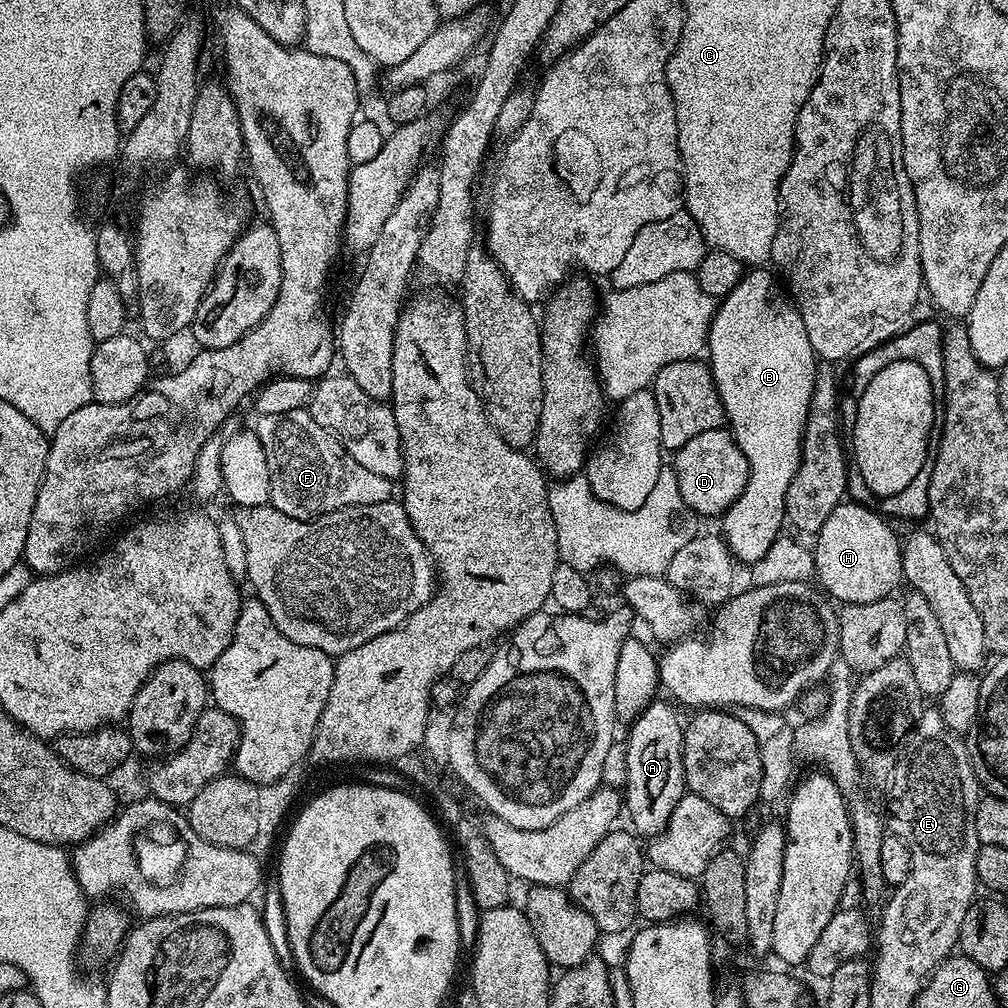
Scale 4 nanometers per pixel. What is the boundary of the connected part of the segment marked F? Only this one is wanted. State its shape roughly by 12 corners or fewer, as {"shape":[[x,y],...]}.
{"shape":[[307,410],[266,414],[256,437],[269,501],[315,520],[393,499]]}

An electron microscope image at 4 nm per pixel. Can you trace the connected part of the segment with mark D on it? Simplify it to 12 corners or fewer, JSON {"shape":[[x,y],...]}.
{"shape":[[727,427],[675,449],[697,517],[723,517],[746,490],[748,463]]}

